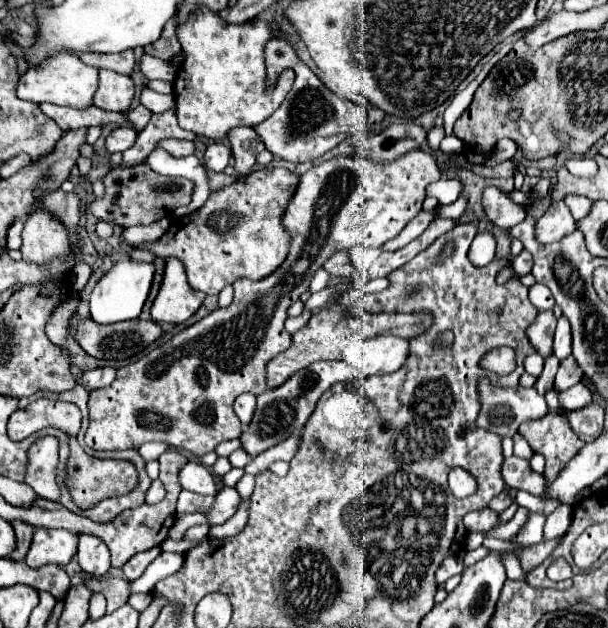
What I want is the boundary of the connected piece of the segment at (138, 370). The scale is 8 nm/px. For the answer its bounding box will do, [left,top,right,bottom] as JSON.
[85,149,441,457]

